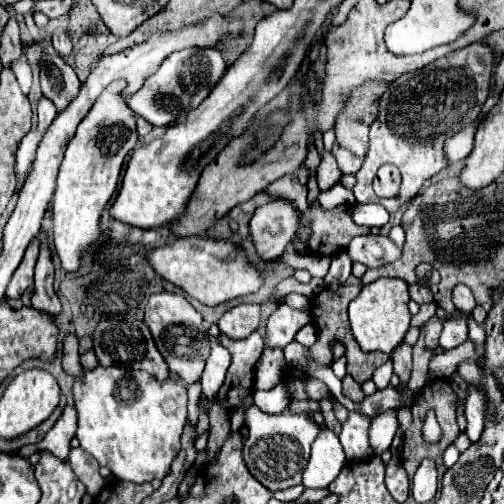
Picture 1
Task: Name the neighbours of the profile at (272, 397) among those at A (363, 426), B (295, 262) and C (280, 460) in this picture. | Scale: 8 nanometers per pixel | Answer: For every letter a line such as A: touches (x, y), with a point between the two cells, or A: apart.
A: apart
B: apart
C: touches (268, 412)

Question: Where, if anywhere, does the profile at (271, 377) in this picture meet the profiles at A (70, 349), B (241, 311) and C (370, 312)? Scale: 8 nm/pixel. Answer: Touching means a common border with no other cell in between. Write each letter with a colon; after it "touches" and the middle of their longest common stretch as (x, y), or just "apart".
A: apart
B: apart
C: apart

